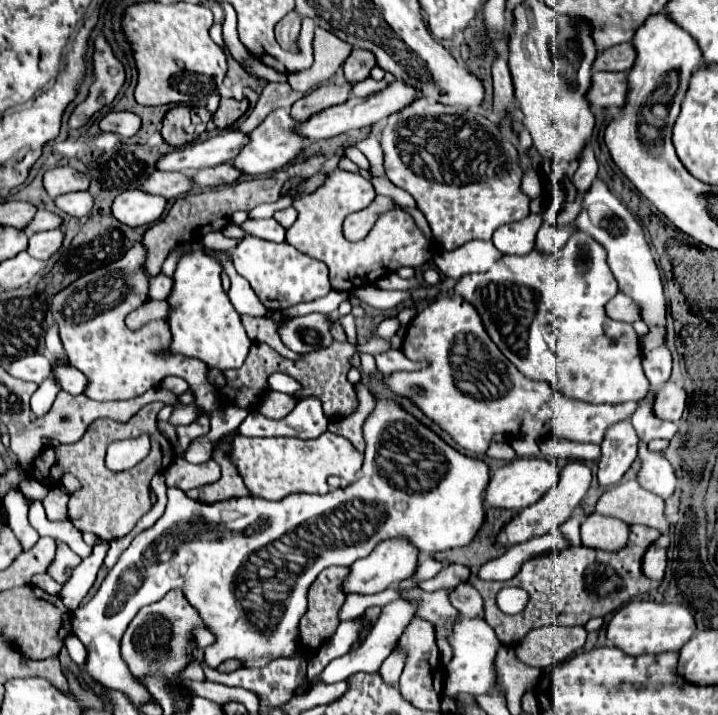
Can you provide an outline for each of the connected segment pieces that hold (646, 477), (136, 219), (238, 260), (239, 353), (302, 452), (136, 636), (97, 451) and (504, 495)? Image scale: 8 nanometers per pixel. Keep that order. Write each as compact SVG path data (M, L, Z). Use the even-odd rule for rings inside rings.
M639 441L639 457L643 459L641 471L637 475L641 487L663 499L669 499L675 493L675 481L677 481L671 463L661 455L651 453L645 441Z
M129 189L113 199L111 213L117 221L129 227L151 225L161 217L165 203L167 201L159 195L147 195L139 189Z
M245 235L235 247L231 257L233 257L237 273L249 281L251 289L269 311L283 311L301 301L313 301L313 299L325 297L331 291L331 285L327 279L327 273L329 273L327 265L309 255L303 255L299 249L295 249L289 243L287 243L287 249L279 249L277 243Z
M203 253L183 255L173 273L173 289L167 295L169 315L165 317L173 343L169 353L201 359L215 369L237 369L243 365L253 341L247 337L241 323L241 315L230 302L228 295L221 287L221 271L217 259Z
M325 431L317 439L303 441L293 437L249 438L237 436L231 449L231 463L237 467L245 487L265 499L281 499L289 493L327 493L327 477L339 475L345 483L353 483L363 463L363 453L341 435Z
M171 591L161 601L139 609L121 639L121 657L137 677L147 673L175 677L175 673L181 671L191 659L187 639L191 637L193 627L203 627L197 611L187 603L187 599L183 599L181 591Z
M155 401L149 403L145 407L141 407L127 423L119 423L113 419L95 419L87 433L73 445L59 445L59 447L47 447L43 449L43 453L35 459L35 469L33 469L33 477L45 481L45 457L53 457L57 463L51 465L49 471L49 481L57 483L57 479L63 473L73 473L79 481L81 481L81 491L73 493L69 499L69 521L79 529L79 531L89 531L95 533L97 537L103 537L107 541L119 539L129 535L135 525L139 523L139 519L151 511L151 501L149 501L149 481L155 473L159 473L159 469L163 469L163 459L165 459L165 445L167 445L167 463L173 461L173 449L171 443L165 441L163 435L159 435L157 431L157 413L163 407L163 403ZM141 433L149 433L151 435L151 453L137 463L133 469L129 471L121 471L121 473L111 473L105 467L105 451L113 441L119 439L131 439L131 437L139 437Z
M513 459L511 463L497 469L485 489L485 503L497 509L525 509L537 503L547 489L551 489L559 479L559 469L547 459Z

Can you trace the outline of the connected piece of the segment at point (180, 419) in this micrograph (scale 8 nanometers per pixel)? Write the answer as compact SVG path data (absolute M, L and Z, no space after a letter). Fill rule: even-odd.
M197 405L174 406L173 413L168 421L175 428L177 425L188 425L199 416L200 411L204 412Z

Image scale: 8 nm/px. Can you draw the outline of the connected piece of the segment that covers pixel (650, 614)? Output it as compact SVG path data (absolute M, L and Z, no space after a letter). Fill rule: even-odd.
M629 601L623 605L607 627L607 639L611 645L619 647L627 655L643 653L665 653L679 651L695 633L695 619L683 605L673 603L655 603L655 601Z

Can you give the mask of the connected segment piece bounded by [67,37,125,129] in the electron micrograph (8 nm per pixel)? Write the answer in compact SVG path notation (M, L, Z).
M99 37L95 41L95 53L93 53L93 85L89 87L87 99L79 103L69 115L67 121L69 129L79 129L91 119L95 111L109 105L119 93L123 83L125 83L123 65L113 57L111 47L105 43L105 39Z

